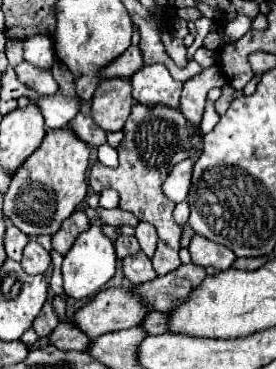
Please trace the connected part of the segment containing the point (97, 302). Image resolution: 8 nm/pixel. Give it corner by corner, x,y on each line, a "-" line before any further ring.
108,288
98,292
72,318
72,324
90,338
138,326
146,308
126,288

